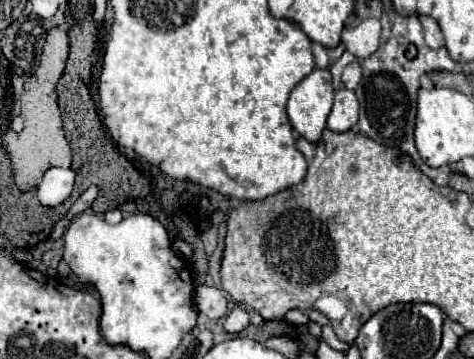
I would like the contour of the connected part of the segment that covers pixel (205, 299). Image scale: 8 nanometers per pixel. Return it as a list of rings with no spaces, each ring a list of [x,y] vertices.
[[[199,285],[194,290],[194,305],[199,313],[205,314],[211,319],[219,319],[227,313],[226,293],[216,287]]]

